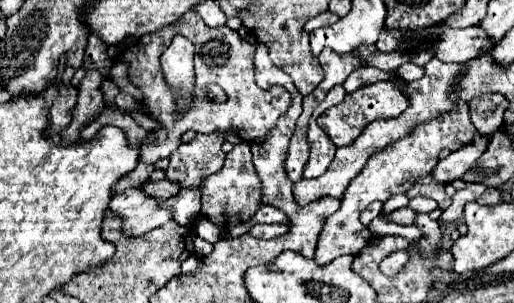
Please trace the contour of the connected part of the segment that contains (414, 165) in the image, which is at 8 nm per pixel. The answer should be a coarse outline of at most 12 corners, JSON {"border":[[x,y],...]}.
{"border":[[468,106],[416,124],[370,156],[320,232],[314,260],[356,256],[358,216],[430,174],[442,148],[474,138]]}

